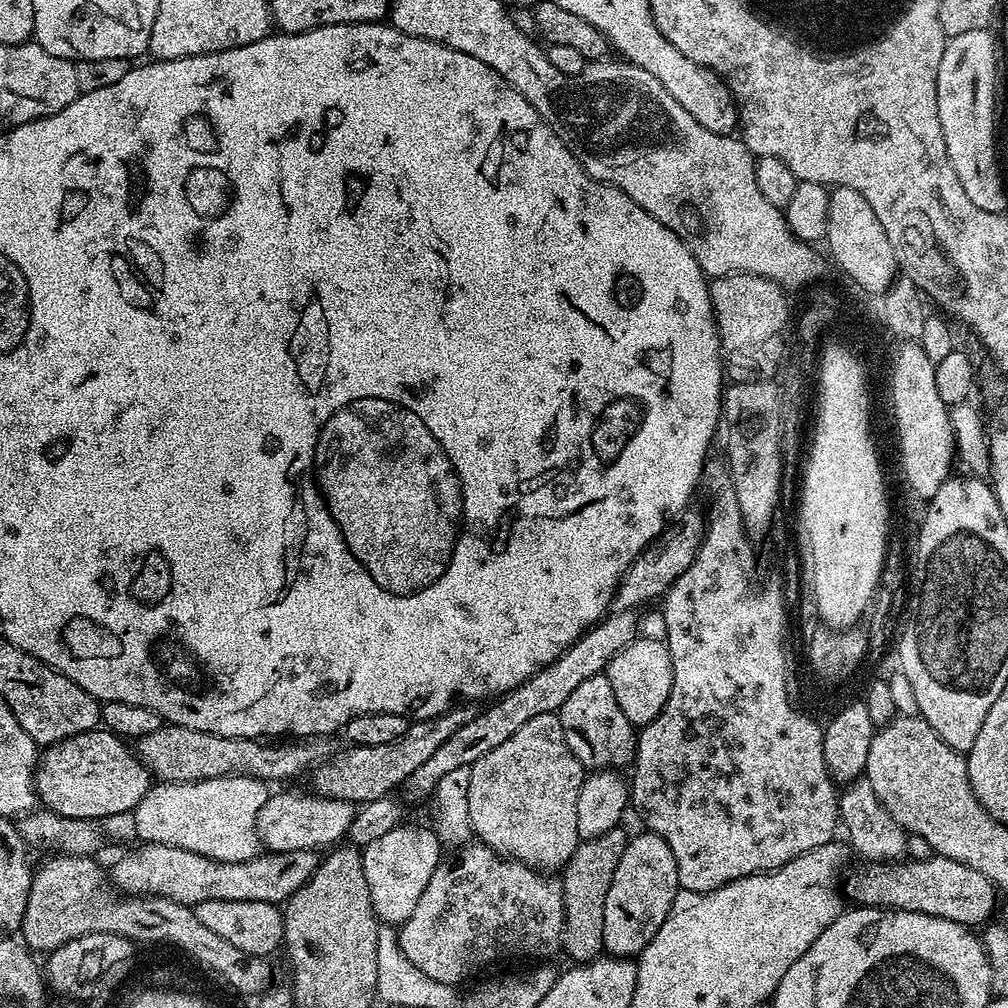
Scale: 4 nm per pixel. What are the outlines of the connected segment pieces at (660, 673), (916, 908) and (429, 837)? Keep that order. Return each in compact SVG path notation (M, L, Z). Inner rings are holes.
M634 638L630 646L614 654L607 666L606 675L622 714L626 714L634 726L654 722L654 718L662 714L666 698L670 698L670 686L674 682L674 666L667 643L663 640Z
M933 854L925 860L908 858L903 862L864 862L861 865L842 880L843 895L860 906L930 914L969 926L987 925L992 920L992 911L995 913L998 908L996 885L988 881L986 874L962 862L954 862L954 858Z
M401 826L390 830L390 834L382 834L382 838L377 838L375 842L363 845L364 873L366 886L370 886L370 902L385 925L402 925L410 914L414 914L414 906L418 906L418 898L422 898L422 890L426 890L430 882L430 874L434 874L440 865L440 851L440 839L431 827Z

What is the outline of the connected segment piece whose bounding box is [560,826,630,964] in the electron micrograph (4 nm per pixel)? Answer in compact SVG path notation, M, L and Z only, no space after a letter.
M621 826L599 835L598 838L581 841L561 871L564 910L561 949L573 959L573 963L594 960L603 951L602 929L606 893L610 890L610 881L617 869L618 858L630 839L625 830L626 828Z

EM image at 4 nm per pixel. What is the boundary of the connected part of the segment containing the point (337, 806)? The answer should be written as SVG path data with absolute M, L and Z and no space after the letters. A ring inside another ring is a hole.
M280 792L276 796L275 793L269 795L262 810L258 810L256 829L260 835L261 845L269 853L289 852L303 848L320 850L323 849L323 844L332 846L347 837L348 827L356 813L353 804L315 794L307 795L299 796L296 792Z

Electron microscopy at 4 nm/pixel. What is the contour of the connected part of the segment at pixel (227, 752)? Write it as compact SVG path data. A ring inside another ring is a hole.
M165 723L154 734L146 734L134 741L134 751L140 757L149 773L157 781L185 784L195 780L209 780L219 776L253 776L256 780L273 782L272 780L292 780L295 776L311 773L323 760L333 755L333 741L328 738L304 738L299 742L284 742L281 748L271 748L271 743L261 742L259 739L243 740L242 738L226 738L218 734L210 734L202 730L190 730L177 724Z

